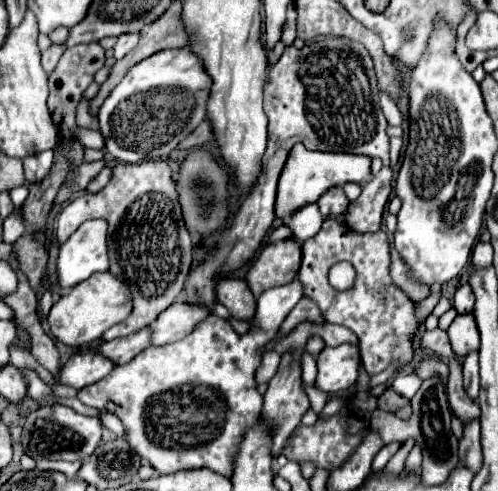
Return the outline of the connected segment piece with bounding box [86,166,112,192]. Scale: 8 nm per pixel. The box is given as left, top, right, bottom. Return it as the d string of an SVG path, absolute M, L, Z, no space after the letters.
M110 166L102 168L102 172L88 184L86 192L98 192L98 190L102 190L102 188L110 182L110 178L112 178L112 168L110 168Z

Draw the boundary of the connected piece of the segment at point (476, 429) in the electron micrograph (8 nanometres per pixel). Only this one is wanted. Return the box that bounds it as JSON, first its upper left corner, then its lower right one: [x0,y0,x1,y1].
[460,420,482,474]

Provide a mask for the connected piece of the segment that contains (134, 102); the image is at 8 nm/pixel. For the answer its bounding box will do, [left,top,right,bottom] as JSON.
[98,46,210,162]

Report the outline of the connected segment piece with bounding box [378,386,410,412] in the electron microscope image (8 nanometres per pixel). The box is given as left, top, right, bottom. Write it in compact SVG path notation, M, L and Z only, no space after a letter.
M390 386L384 390L382 396L378 396L378 406L386 412L396 412L398 408L402 408L406 404L410 404L410 400L404 396L398 396Z

